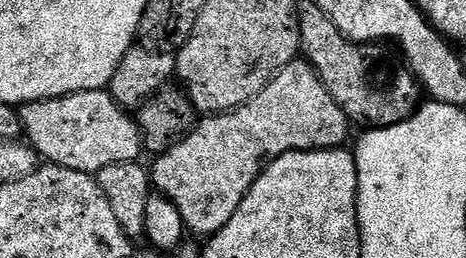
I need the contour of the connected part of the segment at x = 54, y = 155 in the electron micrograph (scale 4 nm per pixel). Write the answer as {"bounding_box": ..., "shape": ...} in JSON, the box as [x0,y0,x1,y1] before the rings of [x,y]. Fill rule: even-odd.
{"bounding_box":[19,90,142,174],"shape":[[[86,90],[59,100],[39,100],[19,109],[27,143],[37,157],[70,170],[95,174],[118,162],[139,161],[142,153],[140,126],[107,90]]]}

